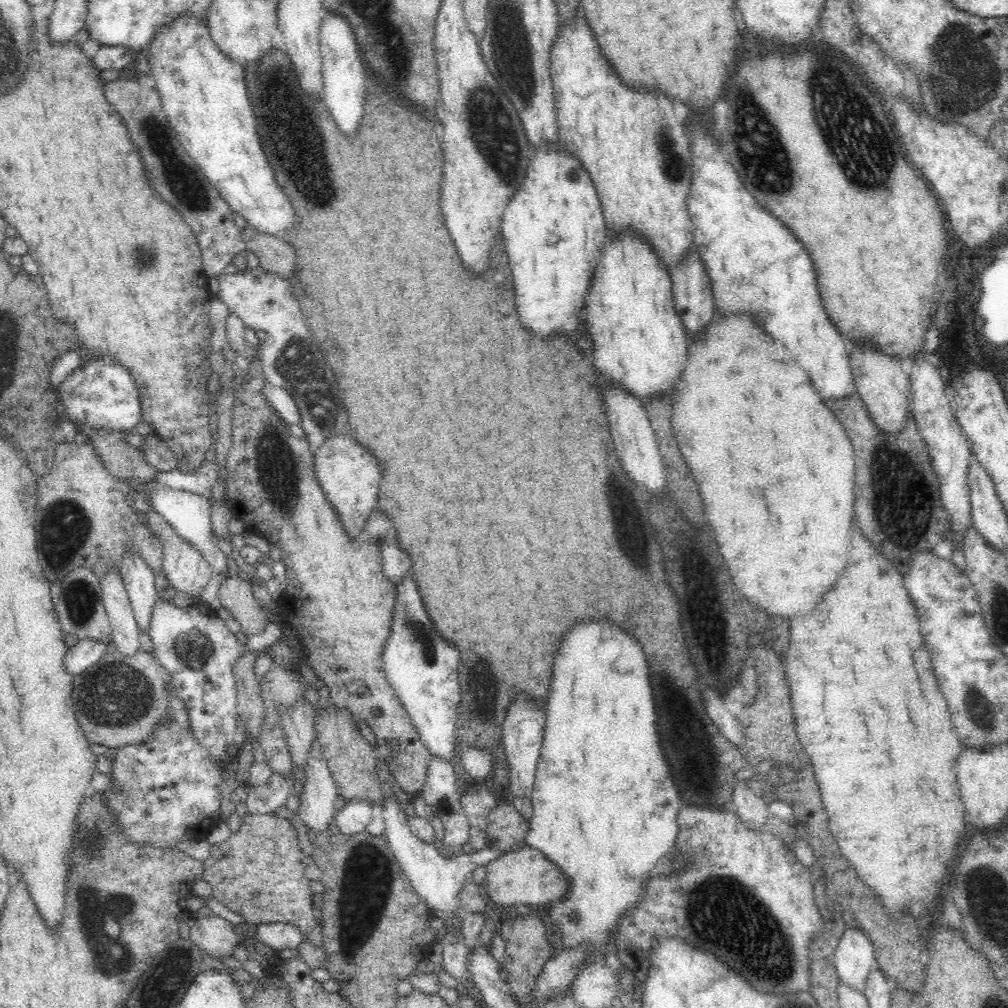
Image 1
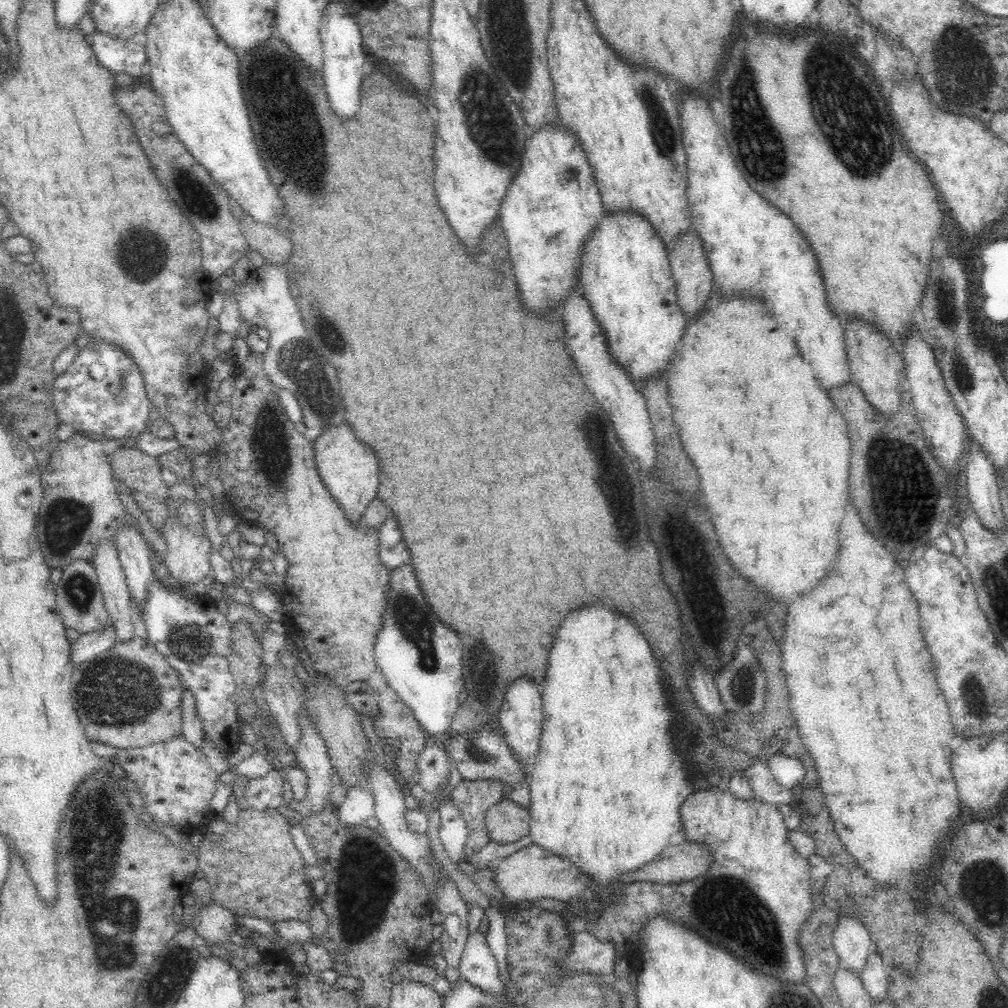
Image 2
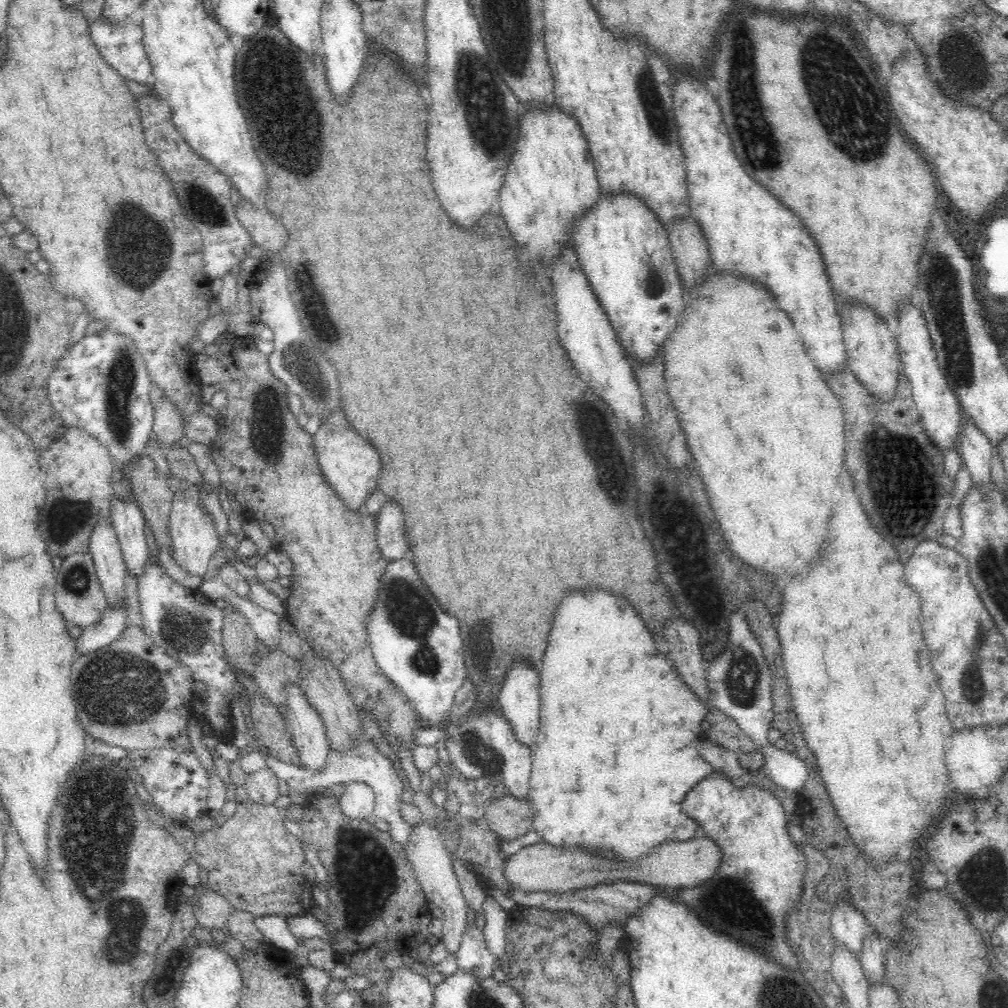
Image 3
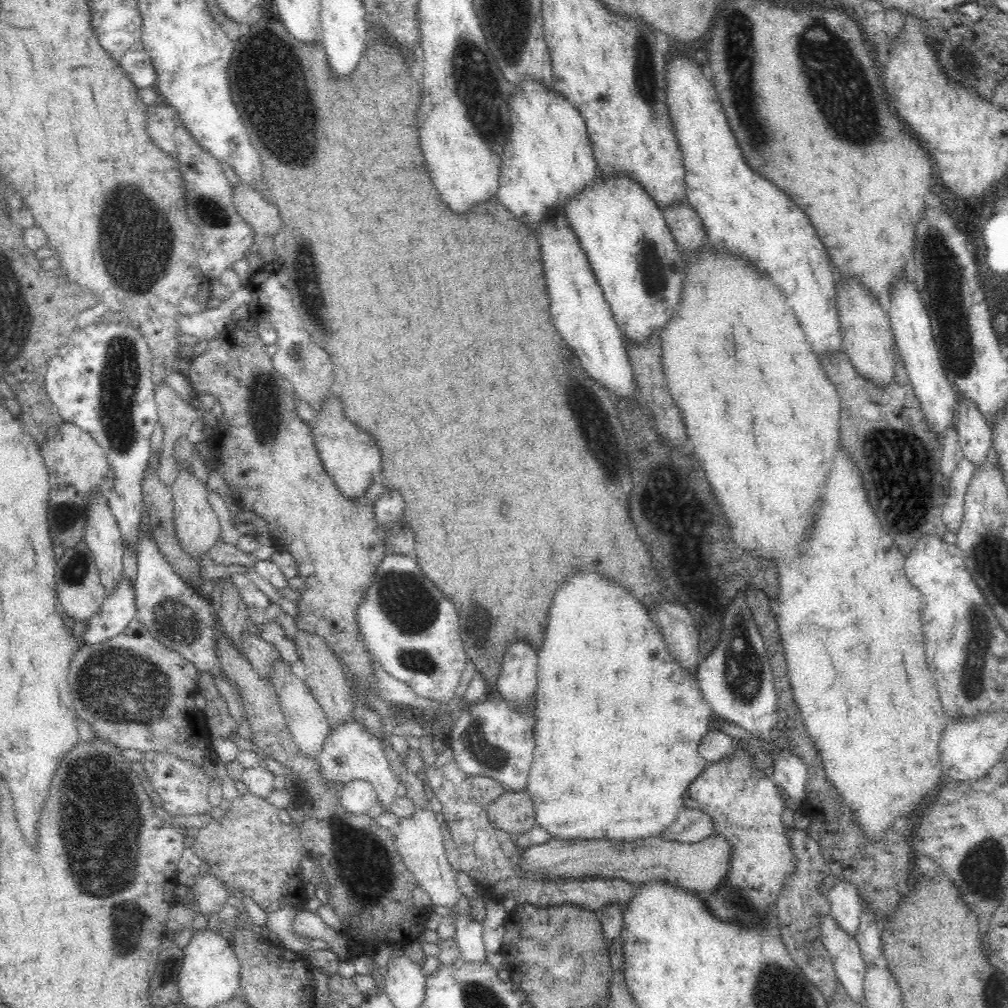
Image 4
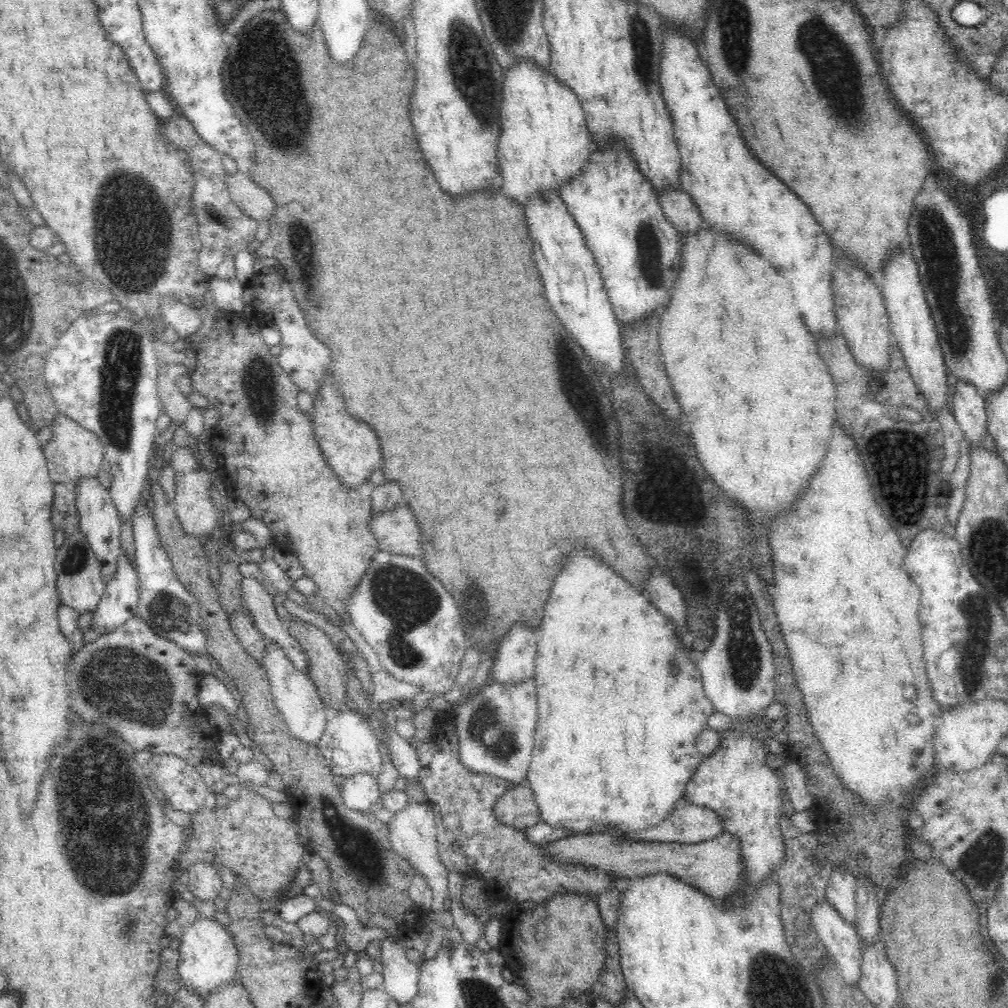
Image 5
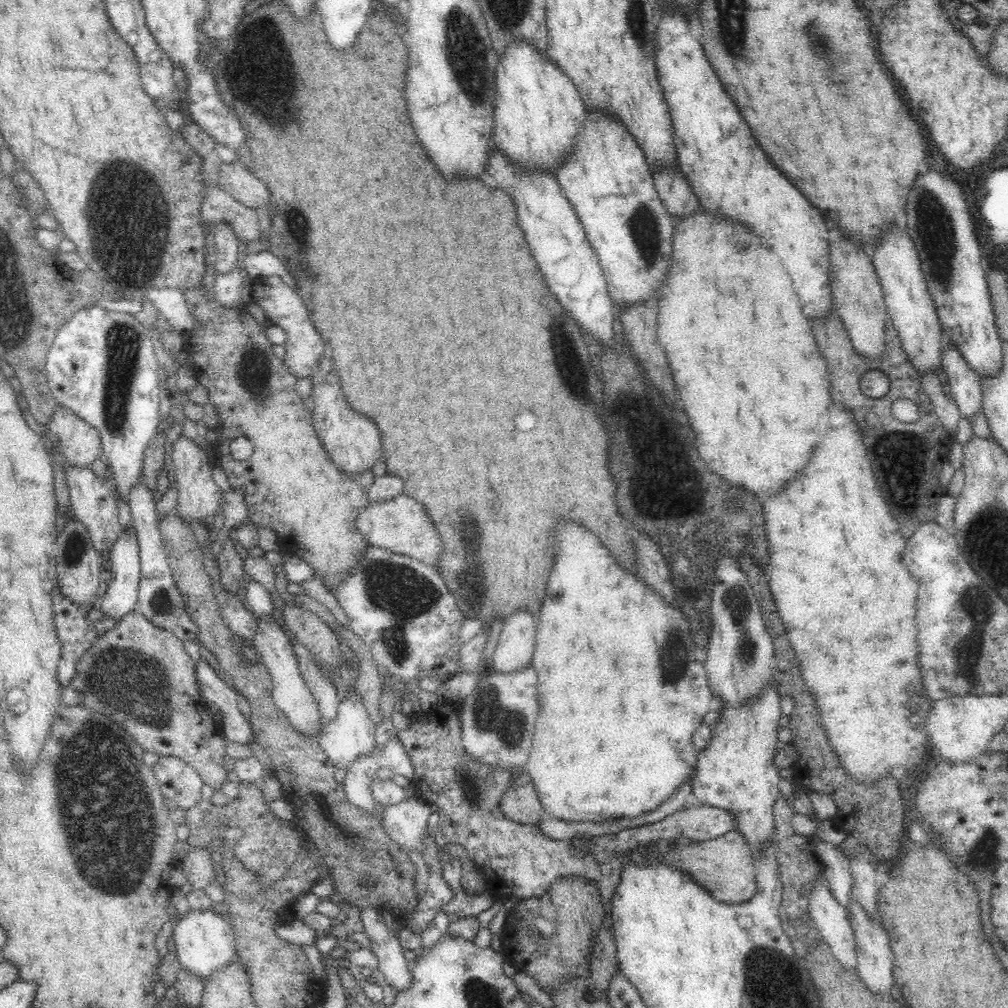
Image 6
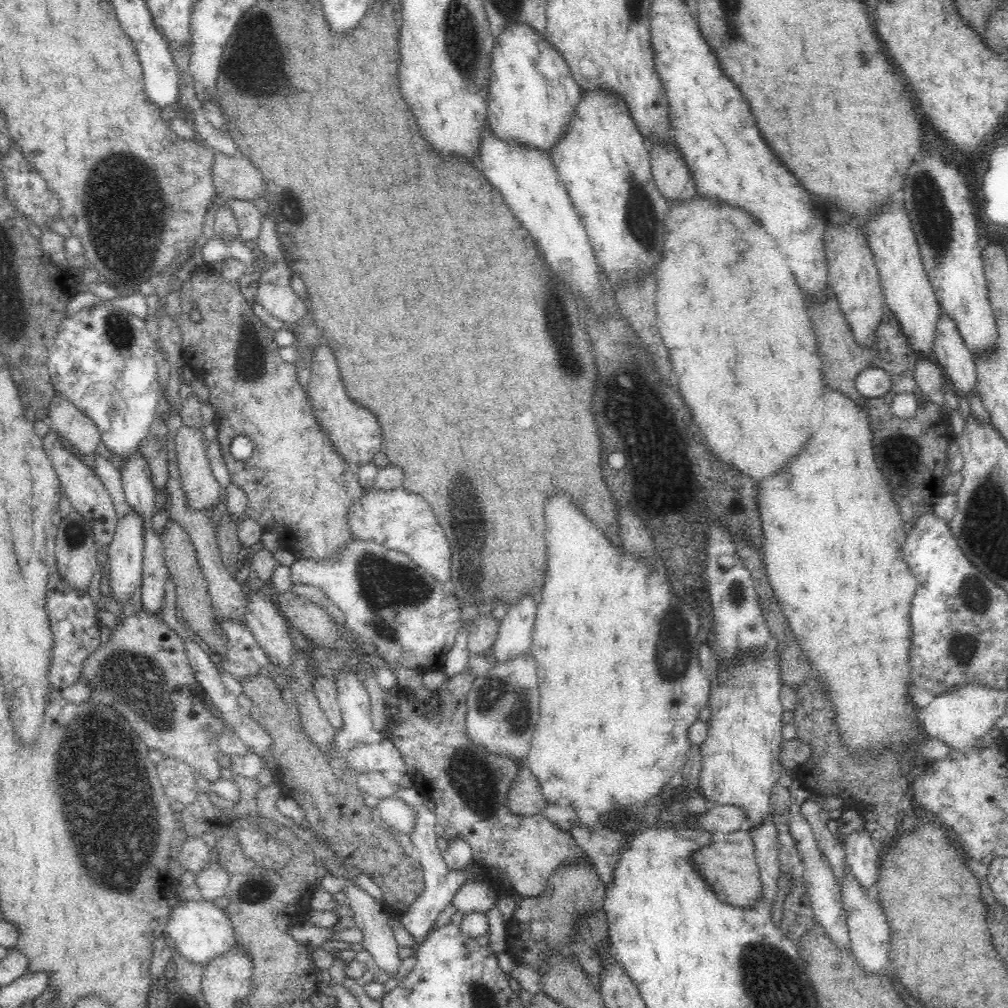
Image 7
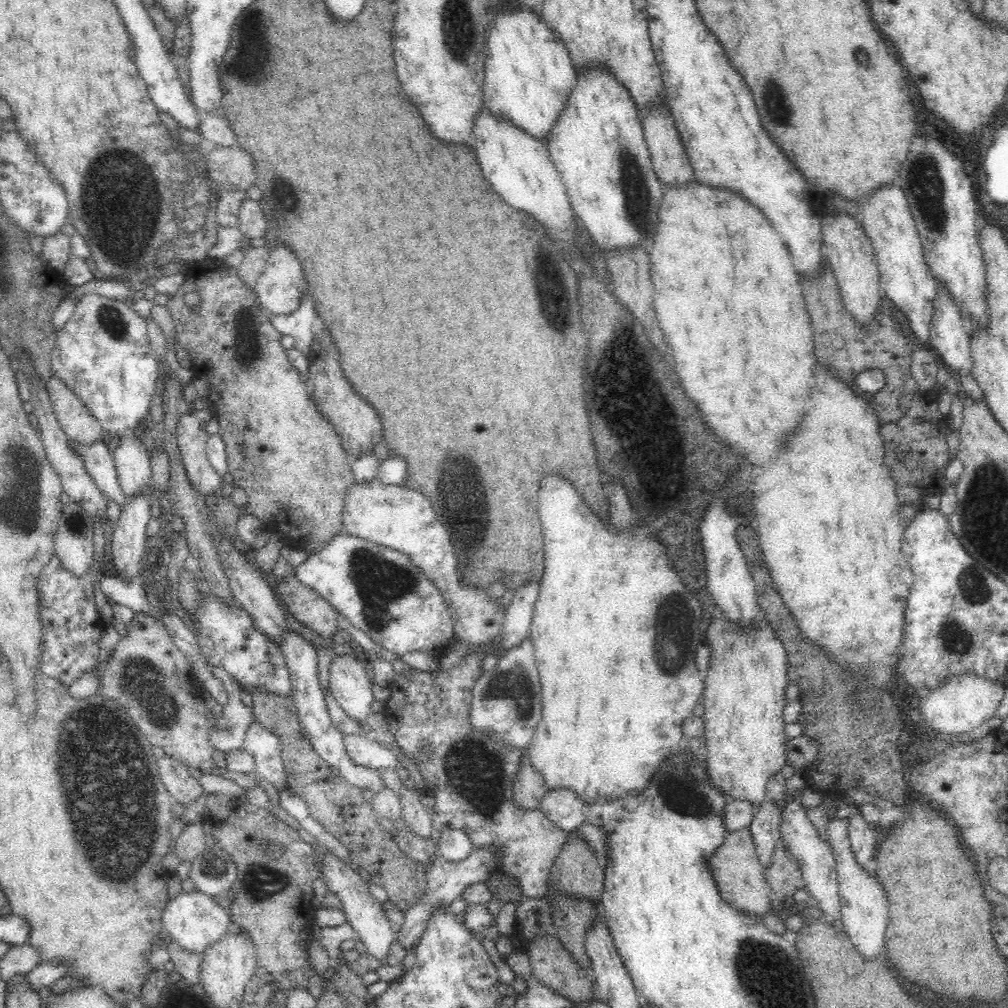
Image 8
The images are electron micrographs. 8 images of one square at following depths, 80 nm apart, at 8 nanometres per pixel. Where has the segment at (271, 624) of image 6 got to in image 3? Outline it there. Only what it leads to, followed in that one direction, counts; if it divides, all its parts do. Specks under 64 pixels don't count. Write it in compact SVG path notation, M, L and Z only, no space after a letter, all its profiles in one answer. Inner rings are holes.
M288 685L287 728L293 734L300 769L306 772L322 772L326 766L329 742L324 723L318 712L310 706L299 685Z

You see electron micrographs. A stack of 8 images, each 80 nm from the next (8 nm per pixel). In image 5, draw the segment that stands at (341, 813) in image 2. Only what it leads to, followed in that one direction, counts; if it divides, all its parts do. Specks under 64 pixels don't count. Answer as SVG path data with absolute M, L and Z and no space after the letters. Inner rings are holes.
M356 774L346 778L340 789L342 802L358 812L369 812L379 796L377 780L370 774Z

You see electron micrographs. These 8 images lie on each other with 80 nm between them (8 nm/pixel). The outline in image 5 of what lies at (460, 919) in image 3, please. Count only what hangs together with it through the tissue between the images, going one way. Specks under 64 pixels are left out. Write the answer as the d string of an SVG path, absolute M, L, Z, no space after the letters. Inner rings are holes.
M395 790L381 794L384 800L384 809L394 813L392 821L389 823L389 839L392 848L398 856L408 861L414 867L415 874L424 877L428 888L432 892L433 912L438 915L445 902L451 900L448 888L449 870L441 863L438 852L438 832L440 824L435 820L433 804L424 798L410 798L406 793Z

